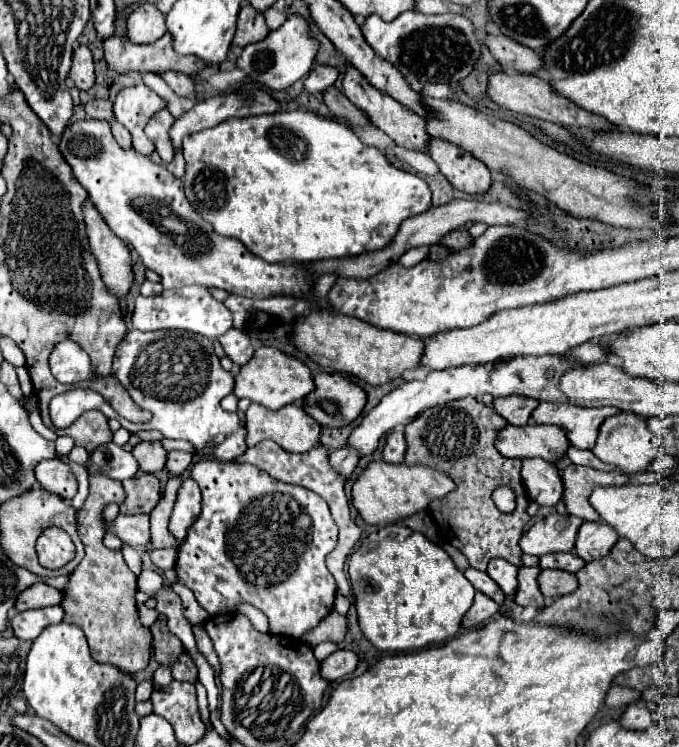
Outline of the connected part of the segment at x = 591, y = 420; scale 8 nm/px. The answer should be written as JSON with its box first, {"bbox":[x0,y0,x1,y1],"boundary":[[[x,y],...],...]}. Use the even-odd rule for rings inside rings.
{"bbox":[532,401,620,449],"boundary":[[[542,401],[532,419],[536,423],[558,425],[566,431],[568,441],[580,449],[592,449],[600,431],[600,425],[620,411],[616,407],[578,407],[572,403],[552,403]]]}

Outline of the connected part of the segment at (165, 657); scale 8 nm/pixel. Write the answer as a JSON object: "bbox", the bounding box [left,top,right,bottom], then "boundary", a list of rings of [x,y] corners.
{"bbox":[150,621,184,665],"boundary":[[[156,621],[150,629],[152,629],[152,635],[154,635],[156,661],[160,665],[170,665],[174,661],[174,657],[178,657],[184,651],[180,639],[168,631],[166,623],[160,623],[160,621]]]}

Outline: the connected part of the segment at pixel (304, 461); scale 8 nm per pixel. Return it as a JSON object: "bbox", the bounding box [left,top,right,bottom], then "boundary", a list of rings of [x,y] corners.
{"bbox":[236,441,360,597],"boundary":[[[262,441],[250,449],[244,451],[242,457],[238,457],[236,461],[246,461],[246,463],[252,463],[256,465],[258,469],[262,471],[268,471],[274,479],[278,481],[284,481],[284,483],[292,483],[292,485],[300,485],[300,487],[306,487],[306,489],[312,489],[314,493],[318,493],[330,507],[332,511],[332,517],[340,529],[340,537],[338,537],[338,547],[326,557],[326,565],[330,569],[330,573],[334,575],[336,579],[336,587],[338,587],[338,593],[348,597],[350,595],[350,585],[346,581],[346,575],[344,575],[344,563],[352,551],[352,547],[358,543],[360,539],[360,527],[350,519],[350,511],[348,511],[348,501],[346,501],[346,495],[344,495],[344,479],[336,473],[336,471],[330,471],[330,463],[328,463],[328,453],[324,447],[314,447],[306,453],[288,453],[284,451],[280,445],[276,445],[274,441]]]}

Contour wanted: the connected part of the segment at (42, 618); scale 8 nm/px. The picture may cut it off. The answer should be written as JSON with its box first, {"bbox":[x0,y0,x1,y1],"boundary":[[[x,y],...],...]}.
{"bbox":[10,607,64,641],"boundary":[[[46,607],[46,609],[32,609],[32,611],[22,611],[16,617],[10,619],[14,627],[14,635],[18,639],[30,639],[34,641],[44,627],[60,623],[64,617],[64,609],[58,607]]]}

